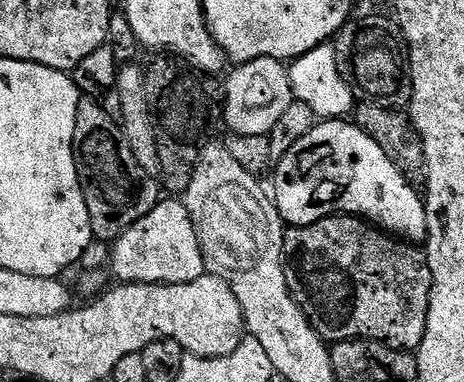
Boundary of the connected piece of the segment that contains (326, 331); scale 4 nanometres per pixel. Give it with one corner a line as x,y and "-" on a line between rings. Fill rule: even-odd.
326,216
309,226
291,226
284,231
283,269
292,298
324,340
378,340
400,350
421,346
431,293
427,253
422,247
412,246
358,216

